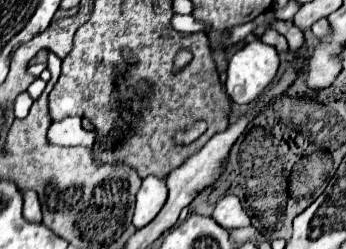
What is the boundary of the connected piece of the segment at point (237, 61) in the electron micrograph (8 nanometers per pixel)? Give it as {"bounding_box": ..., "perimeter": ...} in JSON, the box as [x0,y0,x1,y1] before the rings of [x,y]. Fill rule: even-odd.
{"bounding_box":[226,39,278,103],"perimeter":[[[260,39],[232,53],[228,63],[226,91],[234,103],[252,103],[276,77],[278,51]]]}

